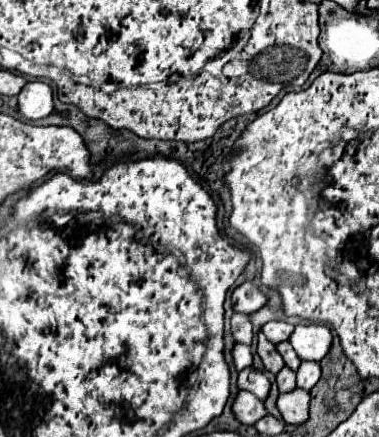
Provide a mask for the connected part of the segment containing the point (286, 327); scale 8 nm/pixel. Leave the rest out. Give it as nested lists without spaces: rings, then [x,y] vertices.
[[[278,320],[278,322],[268,322],[262,326],[262,332],[266,334],[266,338],[270,338],[270,342],[278,344],[278,342],[284,342],[292,336],[294,332],[294,324],[290,322],[284,322],[284,320]]]

